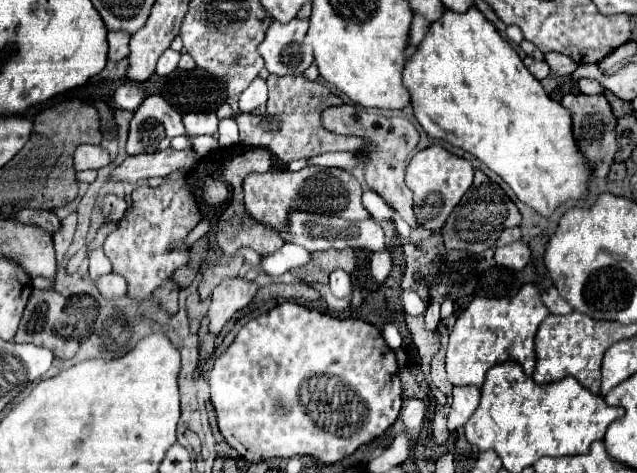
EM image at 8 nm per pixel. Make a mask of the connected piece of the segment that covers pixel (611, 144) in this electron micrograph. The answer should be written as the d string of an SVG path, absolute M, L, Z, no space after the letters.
M564 95L562 105L572 111L574 135L580 141L580 151L594 163L594 177L606 177L614 161L614 153L618 149L616 135L614 135L616 117L612 115L612 109L606 97L604 95Z

